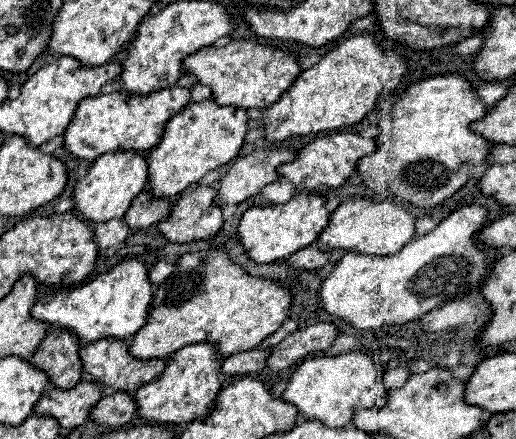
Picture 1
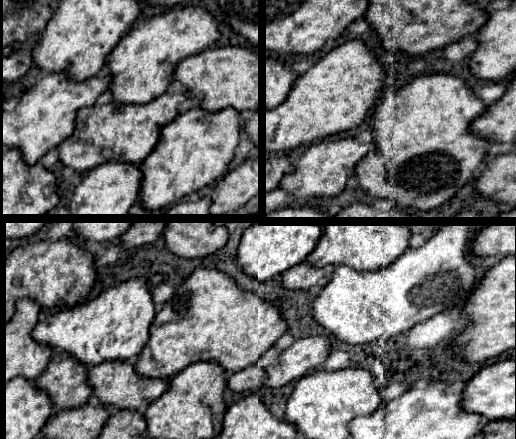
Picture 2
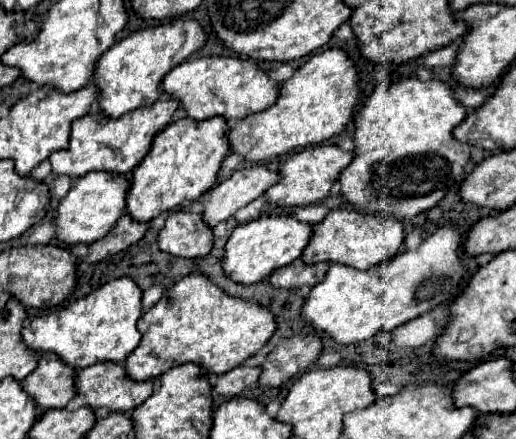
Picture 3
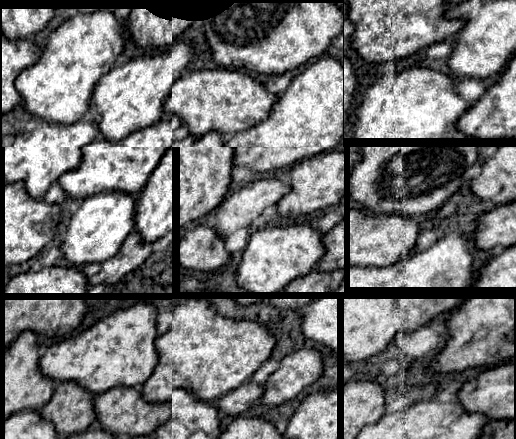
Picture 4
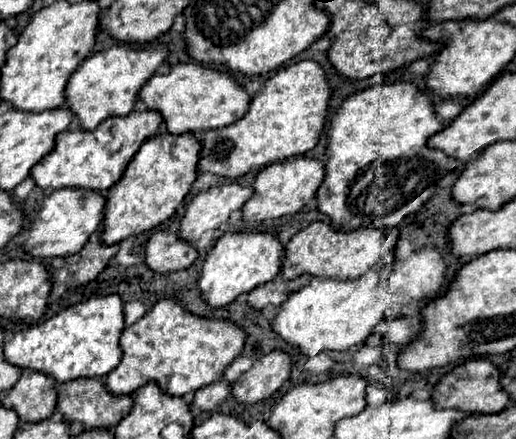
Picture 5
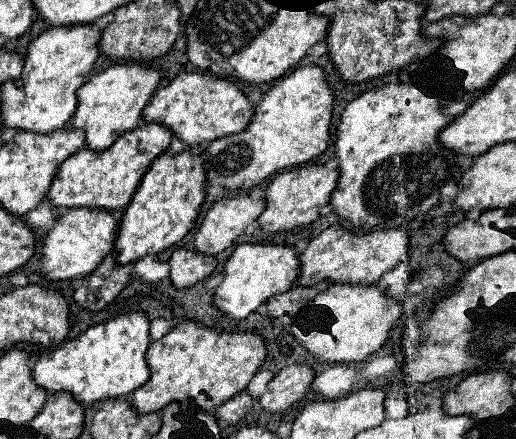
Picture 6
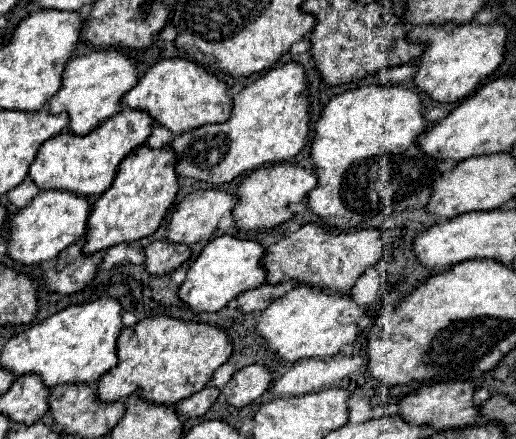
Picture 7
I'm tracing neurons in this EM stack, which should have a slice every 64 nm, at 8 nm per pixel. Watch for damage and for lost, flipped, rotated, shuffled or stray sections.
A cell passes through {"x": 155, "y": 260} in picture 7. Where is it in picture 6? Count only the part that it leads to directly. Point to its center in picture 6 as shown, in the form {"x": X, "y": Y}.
{"x": 188, "y": 269}

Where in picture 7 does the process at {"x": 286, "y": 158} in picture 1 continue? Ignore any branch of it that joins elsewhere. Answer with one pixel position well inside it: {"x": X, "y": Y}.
{"x": 194, "y": 220}

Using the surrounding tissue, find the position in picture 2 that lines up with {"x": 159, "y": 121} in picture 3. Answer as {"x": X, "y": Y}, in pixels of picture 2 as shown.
{"x": 162, "y": 115}

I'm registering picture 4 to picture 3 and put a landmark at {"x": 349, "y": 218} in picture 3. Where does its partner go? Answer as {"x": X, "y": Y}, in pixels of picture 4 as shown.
{"x": 368, "y": 214}

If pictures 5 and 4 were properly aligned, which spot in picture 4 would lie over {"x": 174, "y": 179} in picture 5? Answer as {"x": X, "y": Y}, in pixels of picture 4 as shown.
{"x": 199, "y": 183}

